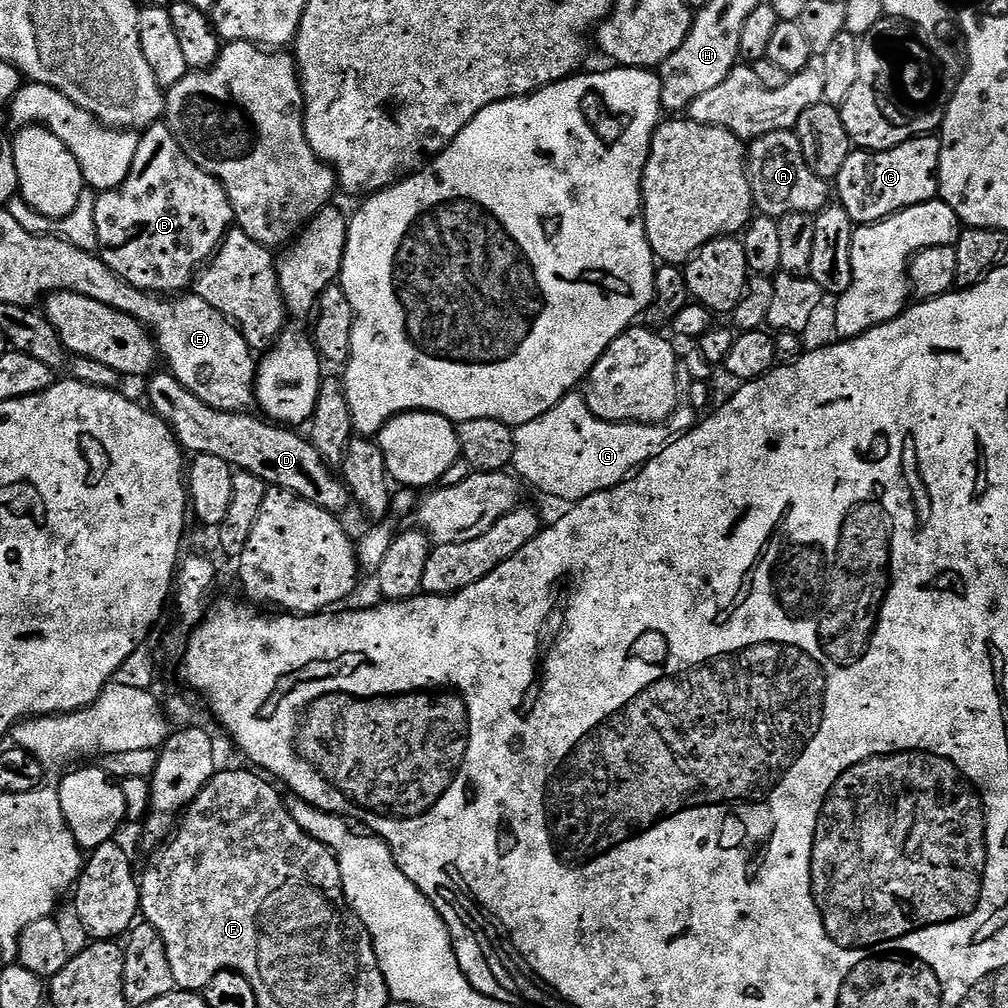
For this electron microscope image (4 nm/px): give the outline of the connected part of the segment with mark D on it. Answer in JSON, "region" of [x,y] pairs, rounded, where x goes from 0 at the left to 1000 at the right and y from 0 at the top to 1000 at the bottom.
{"region":[[[159,368],[146,374],[145,401],[157,415],[166,419],[184,449],[195,452],[212,450],[212,454],[220,454],[220,458],[229,460],[231,465],[247,468],[271,484],[283,484],[285,488],[330,510],[338,510],[350,503],[349,489],[340,475],[316,452],[306,435],[294,430],[297,428],[246,409],[212,407],[204,403],[200,395],[192,395],[192,391],[181,384],[170,369]]]}

